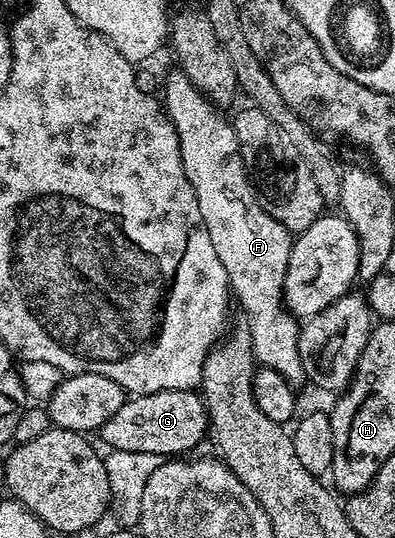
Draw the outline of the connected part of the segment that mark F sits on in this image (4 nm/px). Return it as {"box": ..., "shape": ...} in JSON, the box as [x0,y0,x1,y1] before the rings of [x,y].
{"box":[161,68,307,387],"shape":[[[174,68],[166,78],[166,87],[163,88],[161,97],[164,99],[164,109],[167,118],[174,126],[176,136],[180,140],[180,156],[184,160],[184,176],[188,176],[188,184],[192,184],[192,192],[196,192],[196,204],[200,204],[200,216],[204,216],[204,228],[208,228],[208,236],[212,240],[212,248],[216,248],[216,256],[220,256],[220,264],[224,264],[224,272],[228,272],[228,280],[230,281],[230,289],[233,297],[242,305],[245,321],[250,323],[250,335],[252,336],[252,348],[254,349],[254,360],[258,366],[267,366],[276,372],[280,372],[280,376],[284,376],[284,380],[288,380],[291,386],[301,387],[301,382],[307,381],[304,372],[304,364],[300,360],[300,348],[298,347],[298,331],[300,329],[299,319],[295,318],[289,310],[286,309],[285,302],[282,301],[282,289],[284,288],[284,272],[288,272],[288,256],[292,245],[292,235],[290,231],[284,228],[284,224],[280,224],[276,220],[272,220],[272,216],[268,216],[268,212],[264,212],[264,208],[258,202],[258,195],[255,187],[252,185],[251,175],[246,169],[244,160],[240,156],[240,148],[236,140],[236,132],[233,125],[229,121],[222,119],[223,114],[212,102],[209,102],[201,92],[188,80],[188,76],[183,74],[181,70]]]}

